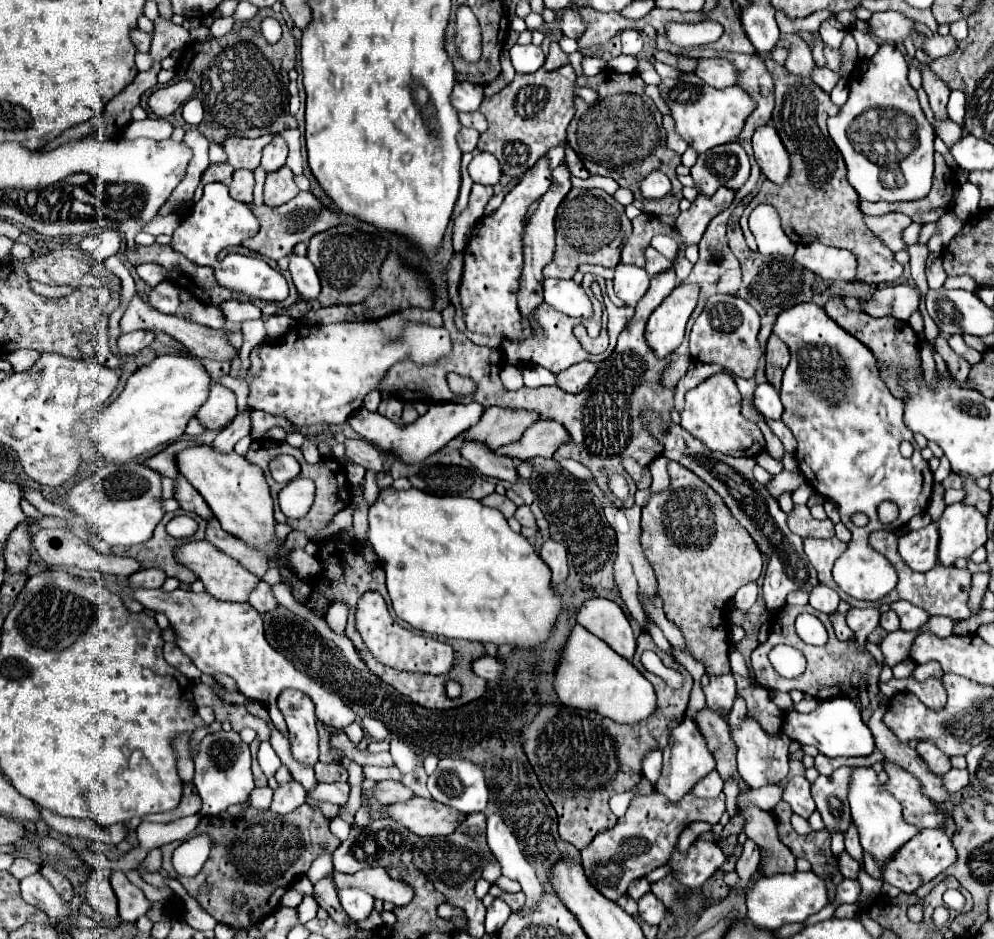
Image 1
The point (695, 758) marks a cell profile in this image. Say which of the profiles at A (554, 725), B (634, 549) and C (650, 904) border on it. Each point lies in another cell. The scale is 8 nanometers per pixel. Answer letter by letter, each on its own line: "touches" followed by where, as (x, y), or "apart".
A: touches (670, 732)
B: apart
C: apart

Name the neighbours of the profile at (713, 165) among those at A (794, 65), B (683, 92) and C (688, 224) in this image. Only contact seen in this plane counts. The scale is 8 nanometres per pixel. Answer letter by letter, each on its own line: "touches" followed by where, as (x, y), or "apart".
A: apart
B: touches (717, 146)
C: touches (717, 190)

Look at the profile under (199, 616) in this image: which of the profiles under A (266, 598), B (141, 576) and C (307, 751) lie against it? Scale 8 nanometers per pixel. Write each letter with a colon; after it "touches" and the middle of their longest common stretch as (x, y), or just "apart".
A: touches (254, 608)
B: touches (145, 589)
C: touches (282, 713)

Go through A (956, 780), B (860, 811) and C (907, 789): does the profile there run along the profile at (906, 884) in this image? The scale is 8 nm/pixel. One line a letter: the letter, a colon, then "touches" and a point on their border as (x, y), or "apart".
A: apart
B: touches (901, 849)
C: touches (932, 827)

